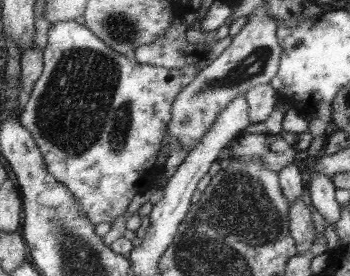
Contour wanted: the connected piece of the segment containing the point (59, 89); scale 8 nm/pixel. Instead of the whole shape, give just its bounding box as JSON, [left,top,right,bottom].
[20,21,199,224]

